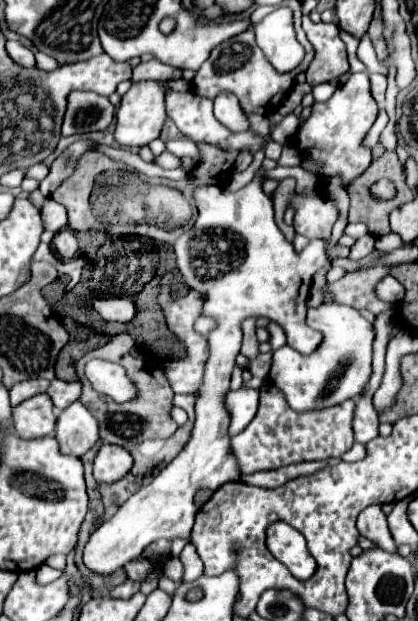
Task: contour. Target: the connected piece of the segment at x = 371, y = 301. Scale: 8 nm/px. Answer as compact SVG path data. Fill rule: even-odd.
M377 265L371 269L363 269L363 271L355 271L355 273L347 273L345 277L341 277L339 281L331 283L327 287L327 291L333 295L335 303L345 303L351 305L355 309L367 309L375 315L391 309L389 303L383 303L377 293L375 293L375 285L389 275L393 265Z

